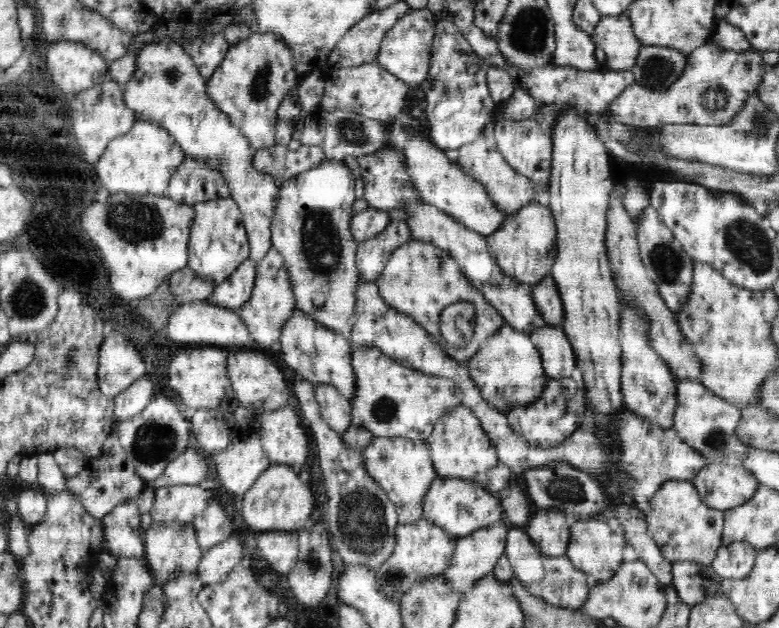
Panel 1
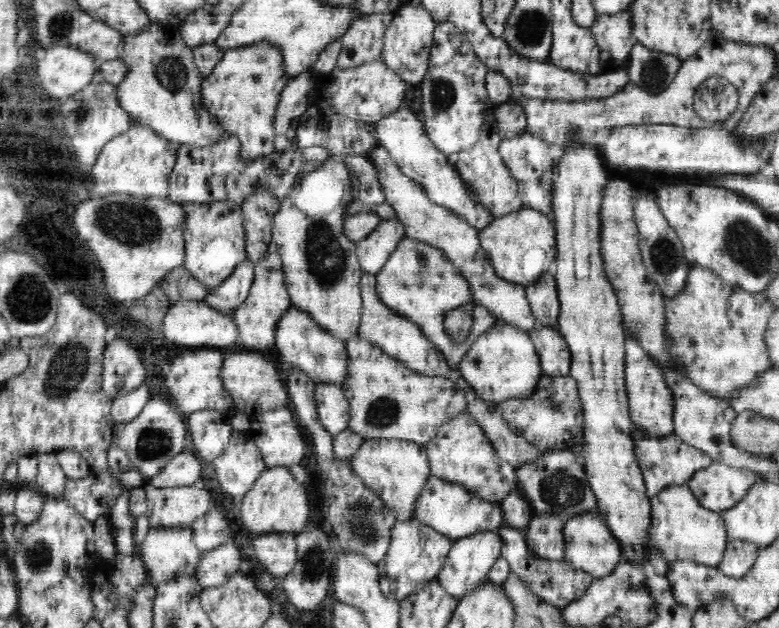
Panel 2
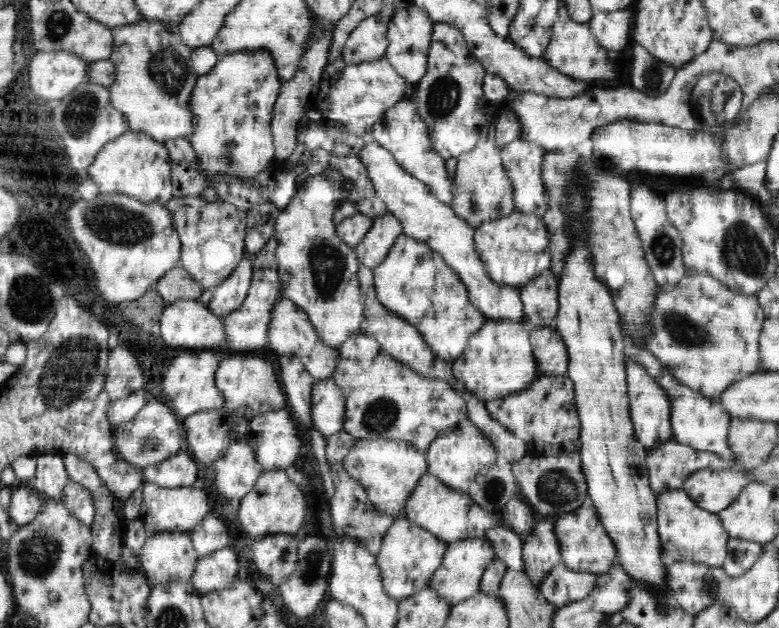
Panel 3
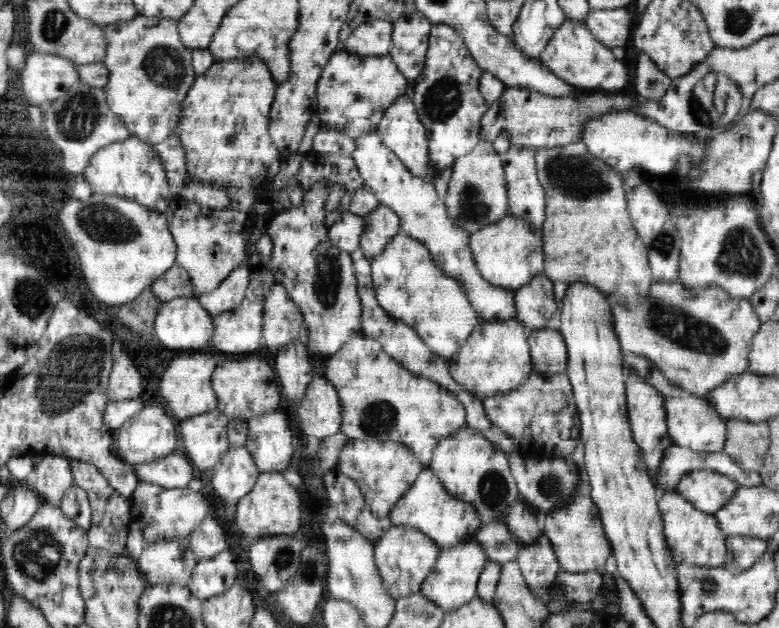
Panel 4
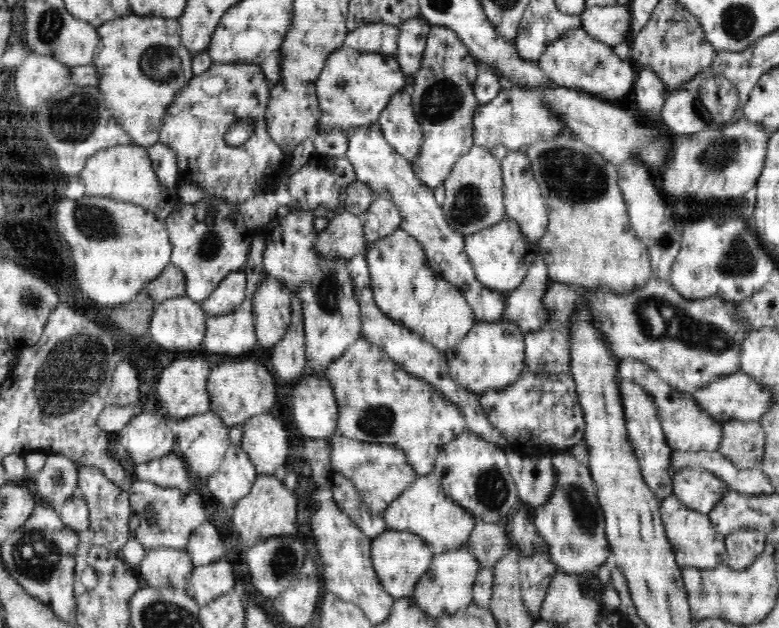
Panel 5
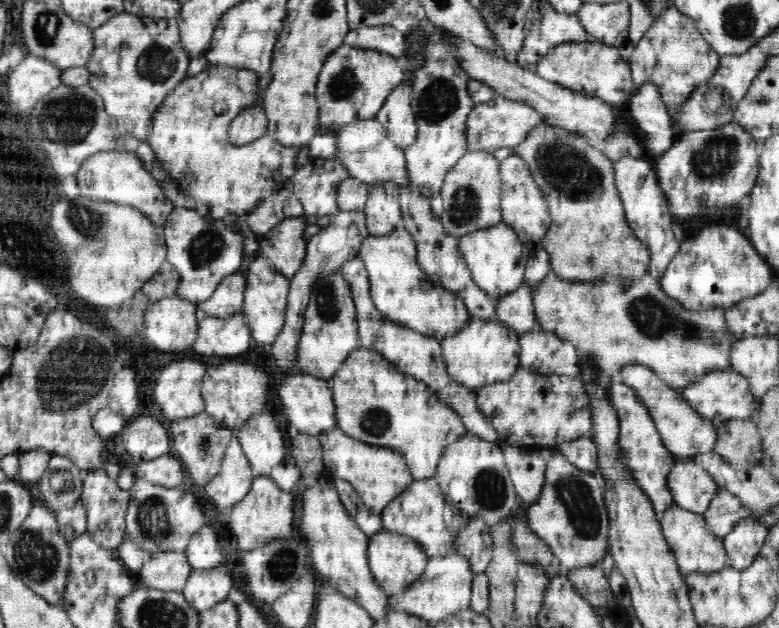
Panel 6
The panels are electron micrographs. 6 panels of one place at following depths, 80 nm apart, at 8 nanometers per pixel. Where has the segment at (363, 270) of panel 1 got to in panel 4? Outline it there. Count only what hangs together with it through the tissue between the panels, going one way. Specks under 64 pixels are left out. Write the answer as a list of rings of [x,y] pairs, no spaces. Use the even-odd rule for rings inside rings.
[[[380,205],[364,219],[366,226],[358,248],[364,253],[366,259],[371,261],[399,233],[399,217],[390,211],[390,208]]]

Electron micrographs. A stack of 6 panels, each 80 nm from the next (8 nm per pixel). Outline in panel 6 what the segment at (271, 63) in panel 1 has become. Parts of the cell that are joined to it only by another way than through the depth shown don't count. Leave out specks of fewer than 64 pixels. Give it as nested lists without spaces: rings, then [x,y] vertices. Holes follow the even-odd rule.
[[[226,66],[211,67],[199,72],[197,76],[186,78],[182,84],[166,96],[151,121],[150,145],[156,154],[160,166],[167,170],[180,186],[184,186],[187,194],[213,210],[215,220],[229,220],[238,225],[243,223],[242,217],[250,212],[262,198],[268,198],[272,190],[276,190],[282,182],[290,180],[296,171],[296,154],[298,148],[281,146],[268,134],[246,145],[232,145],[227,140],[230,123],[240,113],[252,106],[264,107],[264,89],[260,89],[258,72],[244,68]]]

